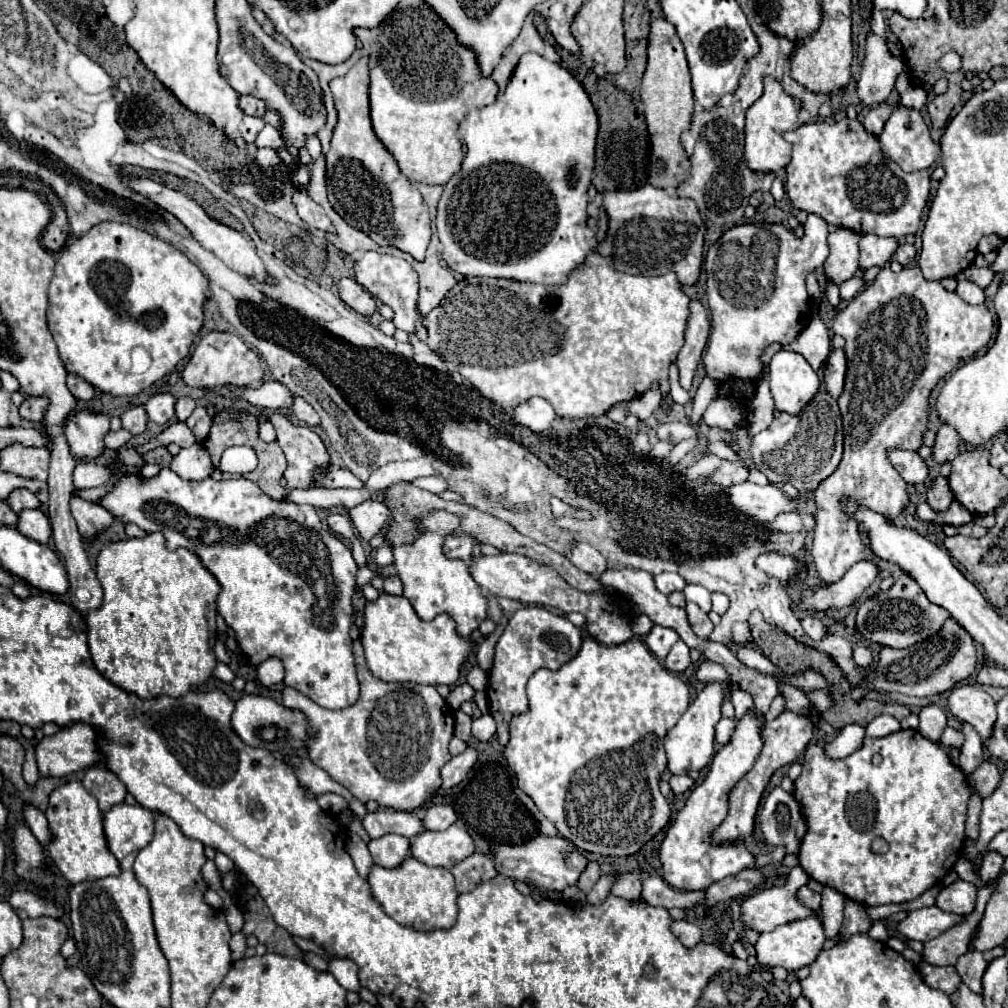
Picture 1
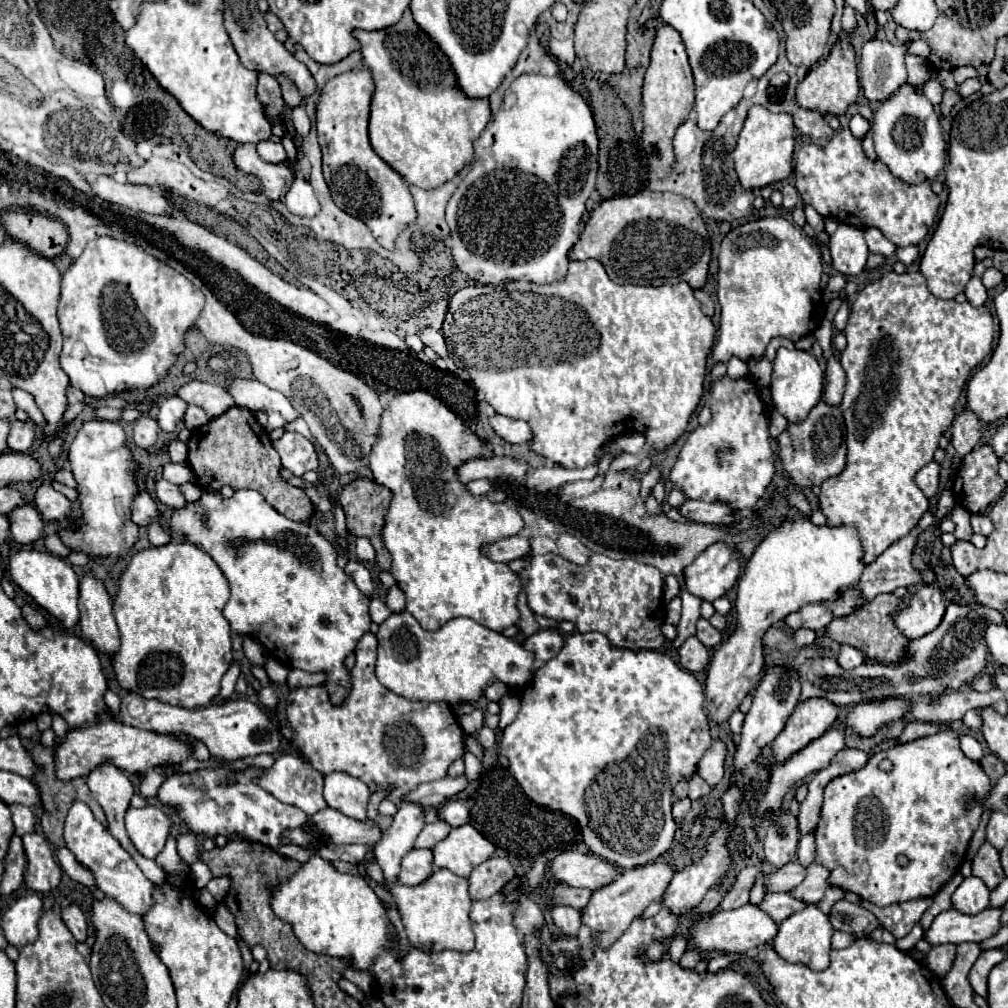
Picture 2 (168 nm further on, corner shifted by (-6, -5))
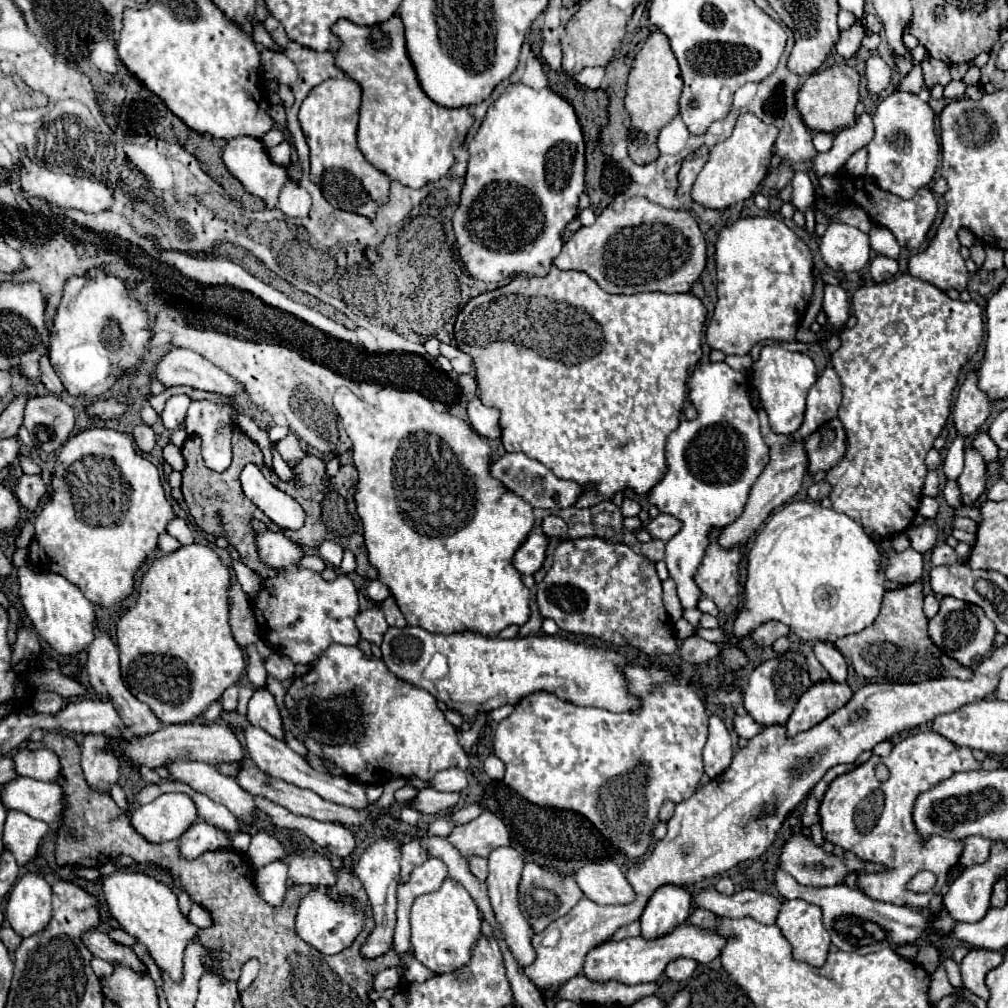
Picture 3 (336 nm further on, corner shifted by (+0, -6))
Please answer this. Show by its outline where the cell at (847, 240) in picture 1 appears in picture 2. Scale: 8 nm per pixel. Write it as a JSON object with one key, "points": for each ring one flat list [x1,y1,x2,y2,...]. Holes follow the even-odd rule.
{"points":[[840,224,830,236,830,256,832,266,844,276,856,276,864,270,868,260,868,246,860,228,850,224]]}

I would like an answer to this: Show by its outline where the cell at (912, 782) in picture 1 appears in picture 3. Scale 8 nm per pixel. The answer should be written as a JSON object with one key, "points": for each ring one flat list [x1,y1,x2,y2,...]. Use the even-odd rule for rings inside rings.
{"points":[[922,731,898,741,888,757,872,755,864,765,858,765,830,783,820,805,824,839,842,847,844,851,854,851,860,859,886,863,886,867,890,867,890,871,882,875,862,875,858,881,860,891,866,891,866,895,884,903,916,909,926,909,930,899,942,893,946,875,958,863,958,855,962,853,962,841,950,841,934,835,934,839,922,843,922,839,918,839,918,831,914,831,910,807,914,807,914,799,920,793,938,785,942,779,948,779,958,771,976,771,980,767,982,765,974,759,968,747,954,747,954,743,942,739,942,735],[878,763,884,763,890,769,890,777,884,783,874,775,874,767],[924,869,938,877,936,885,930,893,912,893,908,889,908,881]]}

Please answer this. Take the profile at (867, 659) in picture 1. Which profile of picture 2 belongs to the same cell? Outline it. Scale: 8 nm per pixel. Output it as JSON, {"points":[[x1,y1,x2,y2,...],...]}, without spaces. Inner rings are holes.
{"points":[[840,646,840,654,838,654,838,664,846,670,852,670,860,664,866,662,866,656,862,650,854,648,854,646]]}

